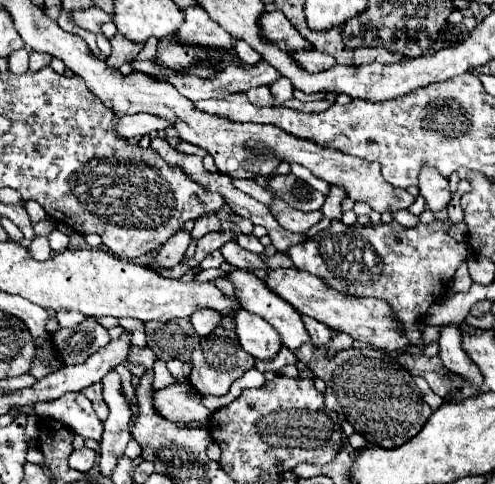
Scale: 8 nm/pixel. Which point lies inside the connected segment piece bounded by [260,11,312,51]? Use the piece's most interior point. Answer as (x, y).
(276, 28)

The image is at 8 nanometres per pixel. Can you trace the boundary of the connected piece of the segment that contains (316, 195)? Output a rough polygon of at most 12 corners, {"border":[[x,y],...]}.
{"border":[[292,173],[268,179],[276,197],[298,211],[318,211],[326,199]]}

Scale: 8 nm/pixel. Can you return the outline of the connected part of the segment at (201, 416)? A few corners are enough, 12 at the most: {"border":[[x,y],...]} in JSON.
{"border":[[192,385],[154,393],[154,407],[174,423],[208,425],[210,411]]}

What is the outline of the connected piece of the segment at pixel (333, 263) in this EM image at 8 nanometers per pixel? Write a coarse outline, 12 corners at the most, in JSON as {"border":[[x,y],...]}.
{"border":[[334,219],[288,249],[338,293],[386,301],[404,335],[468,253],[440,219]]}

